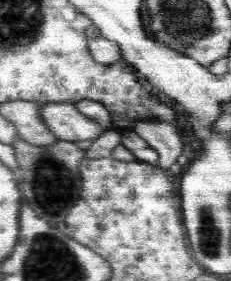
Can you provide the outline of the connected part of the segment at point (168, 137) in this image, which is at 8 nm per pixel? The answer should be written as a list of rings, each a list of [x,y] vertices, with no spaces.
[[[140,121],[136,123],[135,129],[136,133],[158,153],[158,167],[167,169],[178,162],[178,157],[184,151],[184,141],[177,127],[171,123]]]

